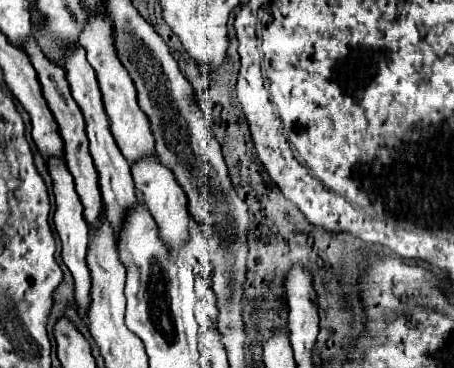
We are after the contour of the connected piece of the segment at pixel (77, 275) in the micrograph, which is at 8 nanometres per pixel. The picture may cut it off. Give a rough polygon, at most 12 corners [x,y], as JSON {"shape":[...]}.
{"shape":[[47,160],[57,200],[55,228],[75,278],[77,312],[89,310],[89,226],[73,176]]}

